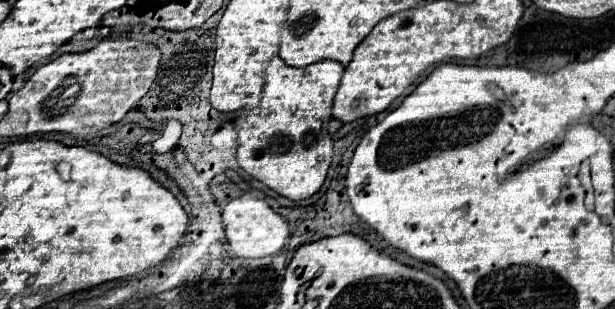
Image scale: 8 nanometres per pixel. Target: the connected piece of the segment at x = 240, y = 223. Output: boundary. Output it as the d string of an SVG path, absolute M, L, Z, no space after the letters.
M244 193L238 199L232 199L224 211L222 211L222 227L228 239L228 245L234 253L234 257L268 257L276 255L286 239L290 237L290 229L284 217L280 217L264 199L250 197L250 193Z

